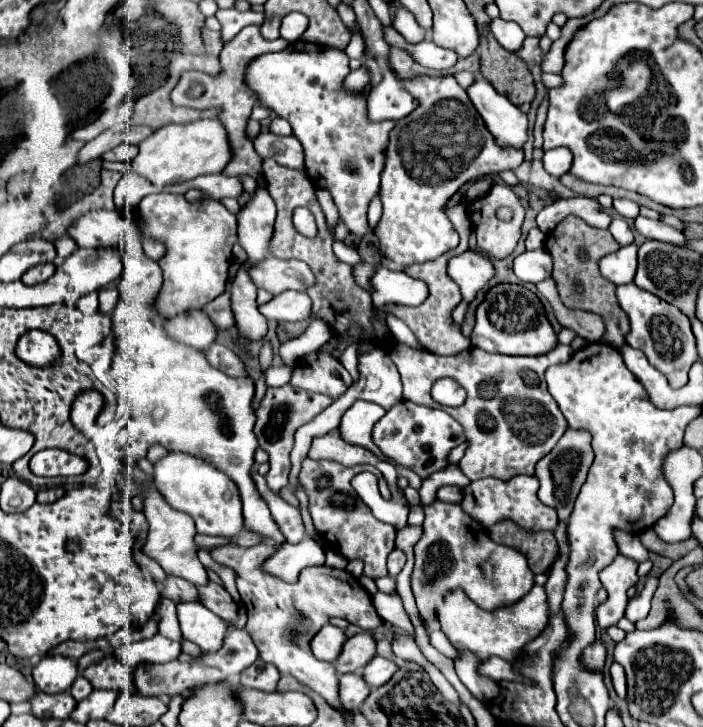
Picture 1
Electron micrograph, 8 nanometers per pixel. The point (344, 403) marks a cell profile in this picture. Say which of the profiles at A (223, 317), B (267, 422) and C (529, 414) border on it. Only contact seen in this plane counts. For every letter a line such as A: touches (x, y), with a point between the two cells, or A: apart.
A: apart
B: touches (294, 441)
C: touches (398, 372)

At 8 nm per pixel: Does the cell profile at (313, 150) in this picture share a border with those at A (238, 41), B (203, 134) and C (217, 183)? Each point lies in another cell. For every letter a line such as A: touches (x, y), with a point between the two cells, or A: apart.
A: touches (251, 62)
B: apart
C: apart

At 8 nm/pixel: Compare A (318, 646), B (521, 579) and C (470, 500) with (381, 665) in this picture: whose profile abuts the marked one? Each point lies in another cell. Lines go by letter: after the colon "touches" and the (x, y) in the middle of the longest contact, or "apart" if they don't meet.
A: apart
B: apart
C: apart

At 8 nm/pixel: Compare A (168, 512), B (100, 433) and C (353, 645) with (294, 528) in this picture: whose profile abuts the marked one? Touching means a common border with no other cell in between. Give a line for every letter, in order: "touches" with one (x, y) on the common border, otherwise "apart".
A: apart
B: touches (267, 505)
C: apart

